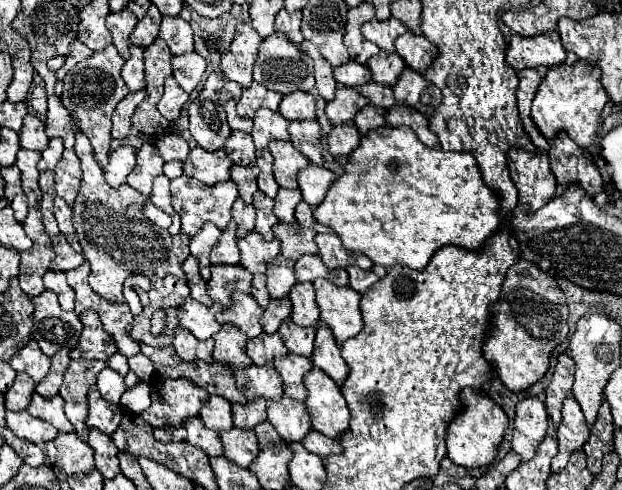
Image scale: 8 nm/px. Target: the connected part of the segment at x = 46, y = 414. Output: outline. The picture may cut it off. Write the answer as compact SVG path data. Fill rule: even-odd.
M35 393L33 399L31 399L31 405L27 407L27 411L29 411L33 417L37 417L37 419L49 421L49 423L51 423L57 431L61 431L61 433L73 433L73 431L75 431L75 427L71 425L71 421L65 417L63 397L61 397L61 395L43 399L39 393Z

